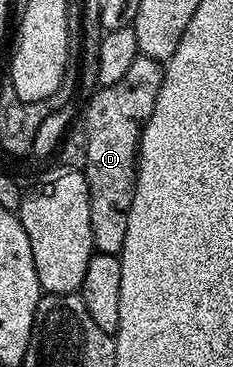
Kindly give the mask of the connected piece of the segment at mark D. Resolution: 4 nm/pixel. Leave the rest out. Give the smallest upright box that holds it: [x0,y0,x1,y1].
[82,55,164,256]

